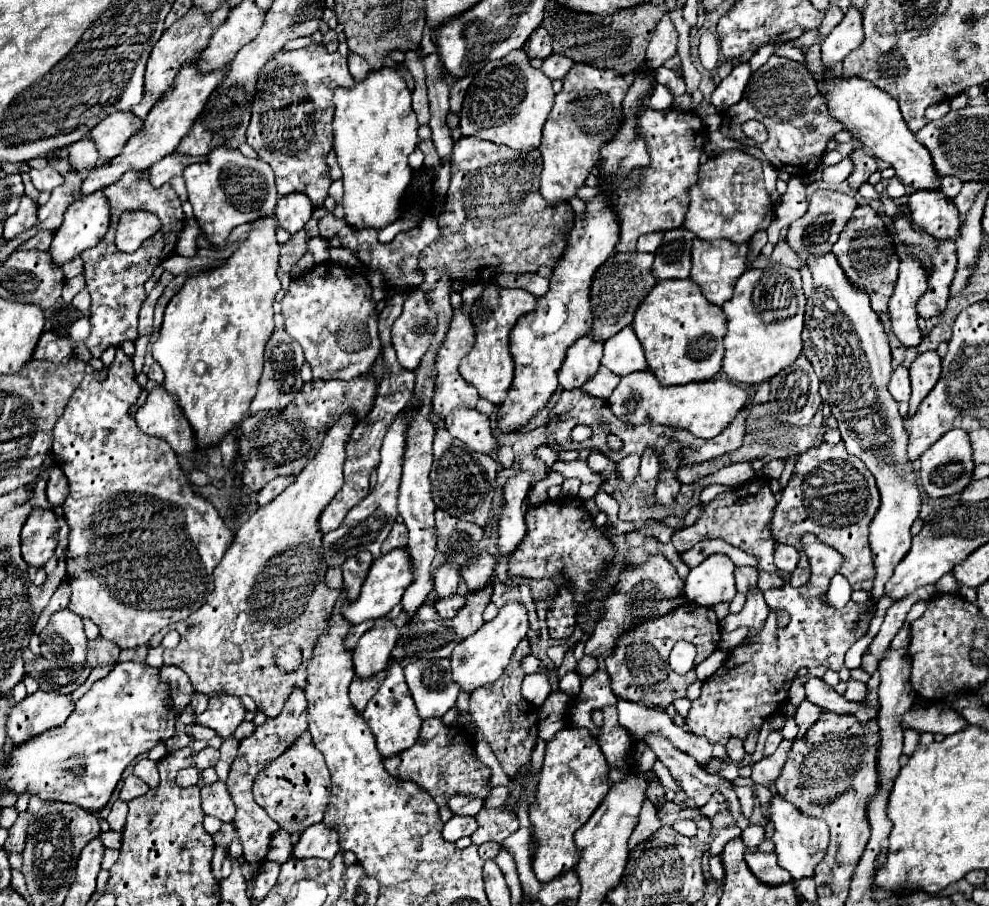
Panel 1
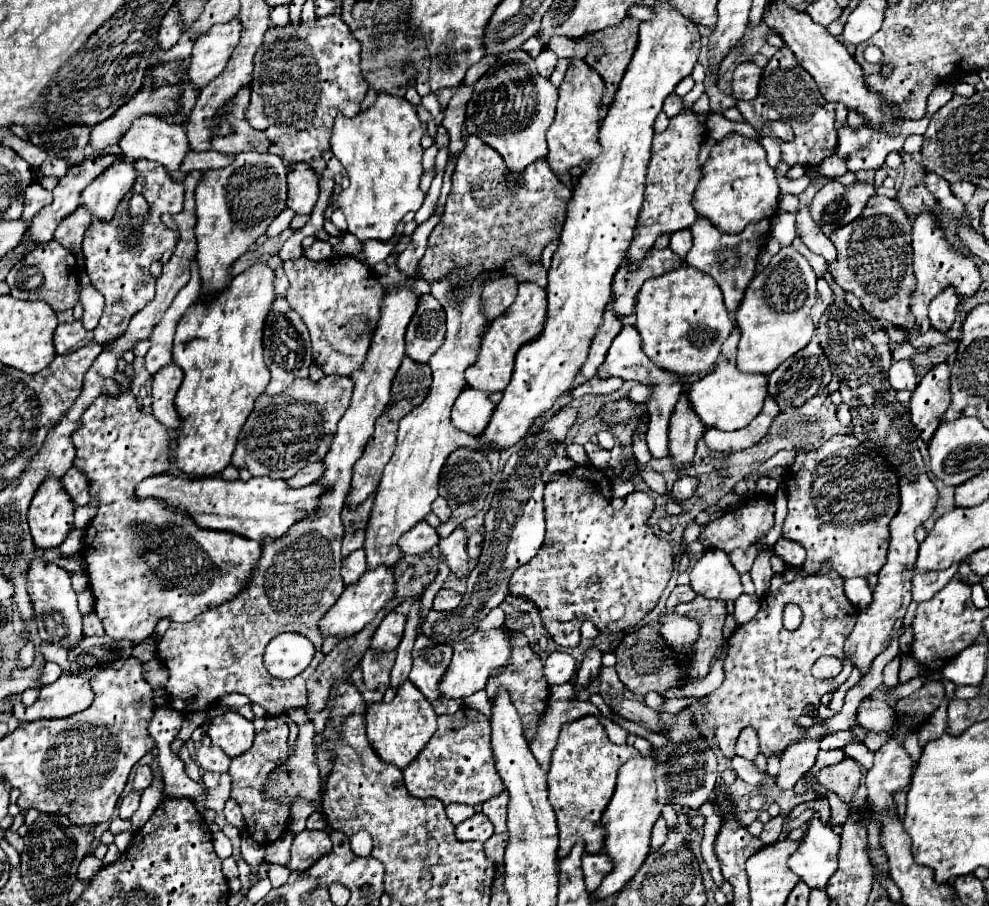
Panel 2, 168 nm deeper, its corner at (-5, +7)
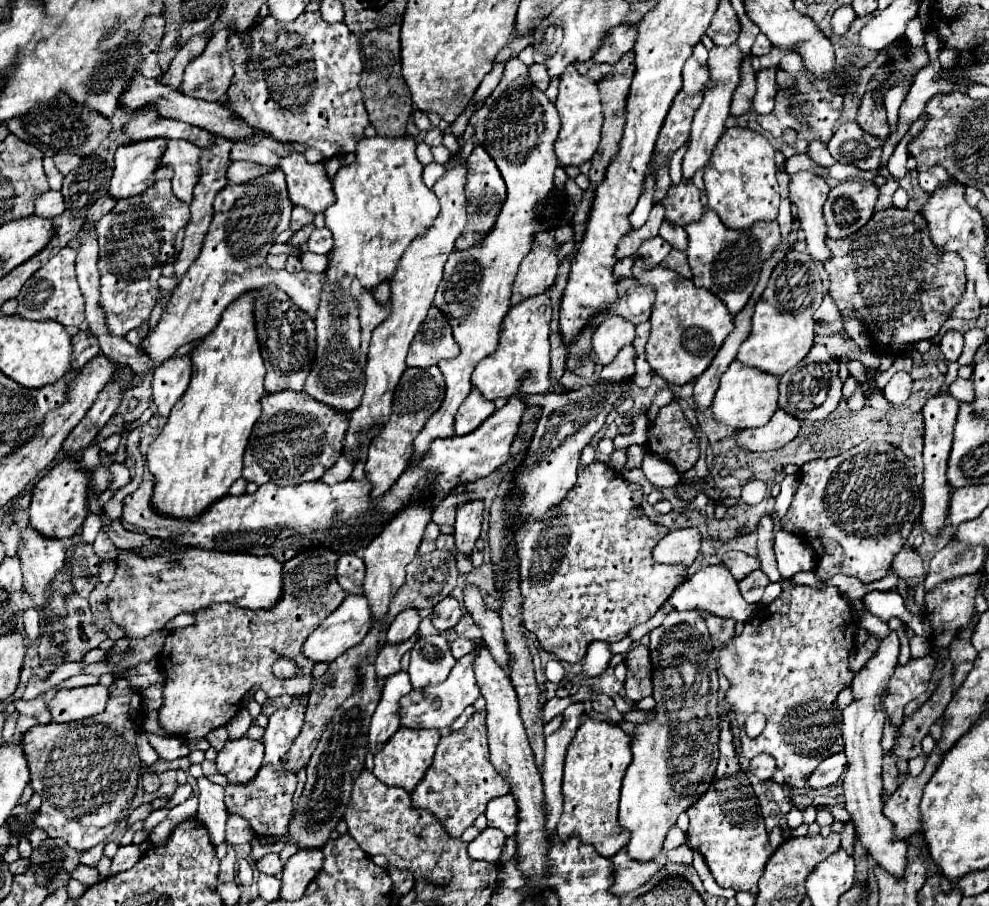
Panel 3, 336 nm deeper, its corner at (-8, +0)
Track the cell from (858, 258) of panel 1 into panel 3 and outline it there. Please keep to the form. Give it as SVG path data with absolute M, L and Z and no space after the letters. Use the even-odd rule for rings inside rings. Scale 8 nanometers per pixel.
M895 207L877 211L873 213L871 221L863 229L859 229L859 233L853 233L851 237L837 241L825 239L825 245L831 251L831 259L827 259L823 265L829 273L829 295L833 303L837 305L843 317L855 315L859 317L859 321L875 325L881 333L871 335L871 345L887 355L903 355L915 343L933 339L963 297L967 281L963 259L957 253L943 253L933 245L927 221L921 213Z

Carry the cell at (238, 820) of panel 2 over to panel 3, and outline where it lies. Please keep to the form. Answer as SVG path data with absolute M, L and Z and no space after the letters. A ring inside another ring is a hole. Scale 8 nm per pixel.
M229 815L227 819L227 835L225 841L229 845L239 845L239 843L249 843L255 837L249 821L245 821L239 815Z

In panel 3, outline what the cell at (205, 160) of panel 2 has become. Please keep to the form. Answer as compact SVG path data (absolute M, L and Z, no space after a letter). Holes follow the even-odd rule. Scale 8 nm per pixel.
M235 161L229 165L229 171L227 171L227 179L229 183L247 183L255 177L261 177L265 173L271 173L273 169L271 167L265 167L265 165L255 165L251 161Z

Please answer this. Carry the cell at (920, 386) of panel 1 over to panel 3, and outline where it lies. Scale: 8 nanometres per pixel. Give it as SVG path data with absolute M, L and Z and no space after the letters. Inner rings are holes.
M941 393L931 397L927 405L923 407L923 417L925 417L925 449L923 449L923 461L925 461L925 481L923 481L923 513L921 513L921 523L923 529L931 537L939 537L939 533L945 527L945 517L949 509L949 497L951 497L951 485L947 481L947 461L951 453L951 443L953 443L953 427L957 421L957 409L959 401L951 397L951 393Z

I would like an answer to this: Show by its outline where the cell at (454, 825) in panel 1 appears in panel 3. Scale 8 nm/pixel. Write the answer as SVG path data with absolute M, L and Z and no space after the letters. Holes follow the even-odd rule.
M487 827L485 831L481 831L481 835L469 843L469 853L473 859L481 859L481 861L489 861L489 863L497 863L505 845L505 835L499 833L497 829Z

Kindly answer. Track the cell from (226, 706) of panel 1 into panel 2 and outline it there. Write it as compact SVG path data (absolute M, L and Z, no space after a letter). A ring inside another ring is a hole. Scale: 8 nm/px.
M226 710L224 714L212 718L212 724L208 726L208 736L212 744L220 746L230 758L236 758L244 750L248 750L248 746L252 746L254 726L236 710Z

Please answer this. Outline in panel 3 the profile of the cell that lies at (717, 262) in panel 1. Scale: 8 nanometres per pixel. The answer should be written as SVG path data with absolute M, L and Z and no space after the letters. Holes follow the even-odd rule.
M705 209L699 221L685 225L685 231L689 239L685 253L693 271L693 283L715 293L733 315L739 313L755 289L763 261L771 257L771 249L781 241L777 237L781 235L777 221L757 221L751 229L729 229L721 223L715 211Z

